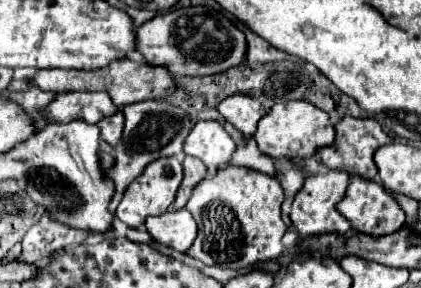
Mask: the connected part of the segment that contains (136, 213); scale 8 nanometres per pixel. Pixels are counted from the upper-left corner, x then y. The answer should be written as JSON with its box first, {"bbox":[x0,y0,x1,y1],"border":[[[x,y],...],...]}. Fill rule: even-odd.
{"bbox":[116,156,182,228],"border":[[[178,156],[162,158],[160,162],[152,162],[152,166],[146,166],[144,174],[140,174],[140,178],[136,178],[136,182],[132,182],[132,186],[128,186],[128,190],[124,192],[116,208],[116,218],[120,218],[130,228],[138,228],[140,224],[144,224],[146,216],[162,214],[168,210],[168,206],[174,202],[180,182],[182,182],[182,164]]]}

